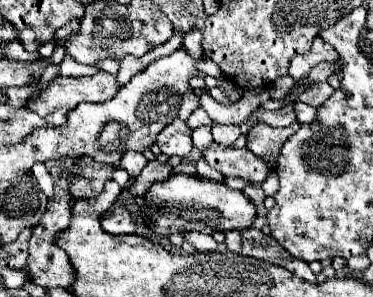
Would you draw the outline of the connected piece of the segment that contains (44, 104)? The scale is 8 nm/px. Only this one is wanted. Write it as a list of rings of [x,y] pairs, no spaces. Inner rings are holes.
[[[99,71],[93,77],[55,77],[45,89],[41,89],[35,97],[29,97],[25,107],[35,111],[39,117],[43,117],[49,125],[65,125],[67,121],[67,113],[73,111],[81,101],[91,101],[91,103],[103,103],[109,101],[115,93],[119,91],[115,75]]]

